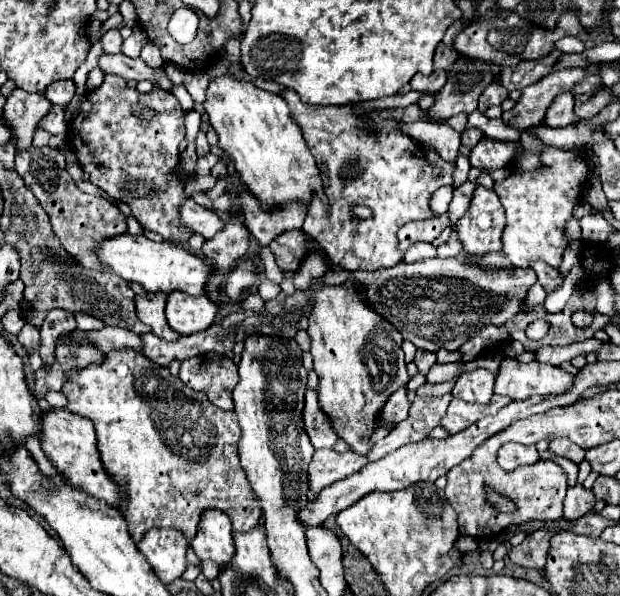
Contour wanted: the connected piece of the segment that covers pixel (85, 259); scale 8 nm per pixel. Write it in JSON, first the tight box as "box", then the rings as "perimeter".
{"box":[16,145,126,271],"perimeter":[[[32,145],[32,147],[24,149],[24,151],[18,151],[18,153],[16,153],[16,173],[24,179],[26,187],[34,193],[34,197],[42,203],[44,211],[50,215],[54,233],[56,233],[56,235],[60,237],[60,241],[64,243],[64,249],[66,249],[72,257],[76,257],[84,267],[104,271],[104,269],[100,267],[96,255],[94,255],[94,247],[96,247],[96,243],[98,243],[100,239],[104,239],[104,237],[114,237],[114,235],[126,233],[126,217],[122,215],[122,211],[120,211],[116,205],[112,205],[110,201],[106,201],[106,199],[98,199],[98,197],[94,197],[94,195],[82,193],[82,191],[76,187],[76,183],[72,181],[70,173],[66,171],[66,157],[64,157],[64,153],[62,153],[60,149],[34,147],[34,145]]]}

